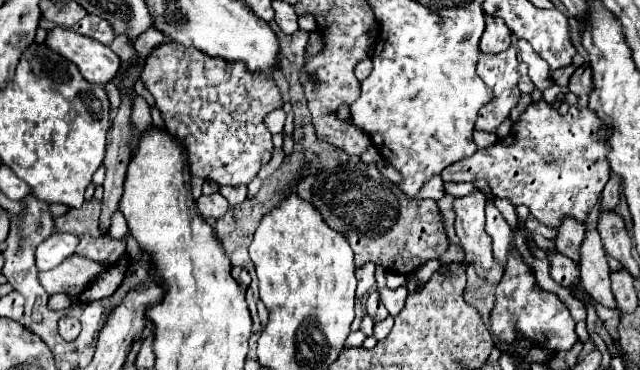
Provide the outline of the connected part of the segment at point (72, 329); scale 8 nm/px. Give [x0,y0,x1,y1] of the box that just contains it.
[59,317,81,341]

